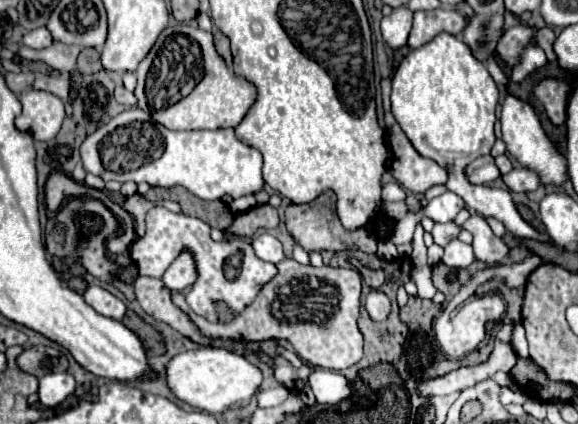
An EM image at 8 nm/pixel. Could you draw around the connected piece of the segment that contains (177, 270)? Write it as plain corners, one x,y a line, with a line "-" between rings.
183,252
163,274
163,282
171,292
183,292
195,282
195,278
197,278
197,272
189,252

